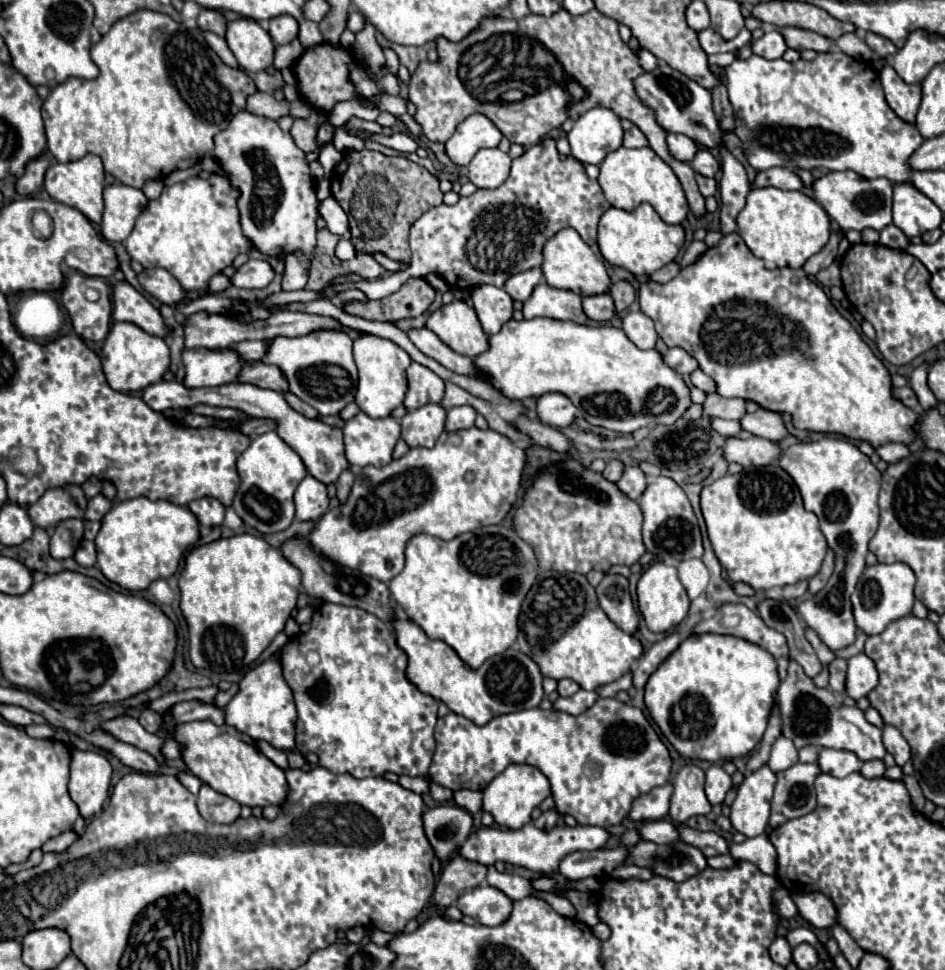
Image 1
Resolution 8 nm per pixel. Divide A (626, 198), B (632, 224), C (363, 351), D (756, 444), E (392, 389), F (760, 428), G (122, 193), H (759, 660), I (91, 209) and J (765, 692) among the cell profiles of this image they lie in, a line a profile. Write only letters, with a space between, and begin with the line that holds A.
A
B
C E
D
F
G
H J
I

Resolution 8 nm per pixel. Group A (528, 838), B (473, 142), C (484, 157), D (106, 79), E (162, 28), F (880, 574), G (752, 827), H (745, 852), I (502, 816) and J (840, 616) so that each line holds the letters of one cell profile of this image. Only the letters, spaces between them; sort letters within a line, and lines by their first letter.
A
B
C
D E
F
G
H
I
J

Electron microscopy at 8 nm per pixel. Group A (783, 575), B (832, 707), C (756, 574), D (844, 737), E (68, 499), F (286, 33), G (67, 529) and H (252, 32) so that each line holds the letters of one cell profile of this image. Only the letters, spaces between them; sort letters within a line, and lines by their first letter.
A C
B D
E
F
G
H

